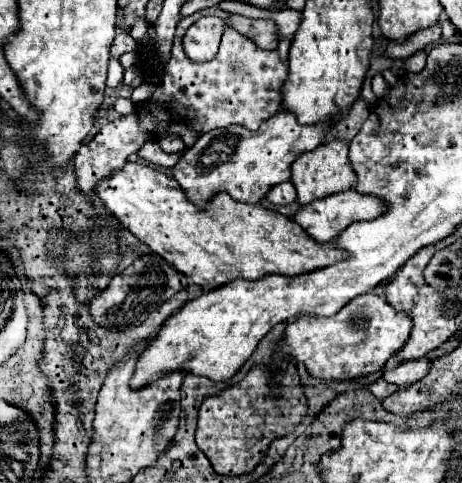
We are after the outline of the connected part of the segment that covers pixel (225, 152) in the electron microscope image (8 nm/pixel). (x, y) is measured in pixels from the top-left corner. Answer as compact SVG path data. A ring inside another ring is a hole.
M278 110L274 116L264 120L256 132L250 132L244 126L218 128L202 134L194 146L184 152L180 162L174 166L172 176L198 206L204 206L204 202L220 190L226 190L240 202L256 204L272 186L290 180L290 164L298 154L322 144L328 128L330 122L302 126L290 110Z

